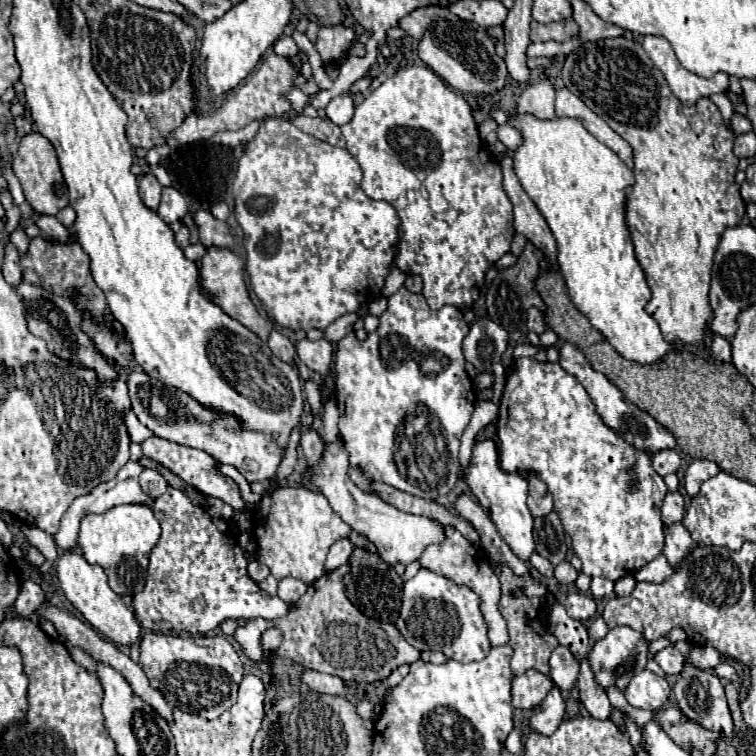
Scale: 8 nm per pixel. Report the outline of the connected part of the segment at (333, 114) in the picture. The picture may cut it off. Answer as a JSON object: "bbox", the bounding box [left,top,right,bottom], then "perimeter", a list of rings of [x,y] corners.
{"bbox":[325,92,353,126],"perimeter":[[[345,92],[345,94],[341,94],[341,96],[335,96],[335,98],[327,104],[325,112],[327,112],[327,118],[329,118],[331,122],[335,122],[337,126],[347,124],[347,122],[353,118],[353,98],[351,98],[351,94]]]}

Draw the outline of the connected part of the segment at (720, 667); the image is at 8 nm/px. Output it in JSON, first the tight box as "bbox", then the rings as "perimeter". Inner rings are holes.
{"bbox":[714,662,738,681],"perimeter":[[[723,662],[723,664],[722,663],[718,664],[714,668],[714,671],[719,676],[719,678],[724,678],[730,681],[738,680],[738,675],[735,669],[726,662]]]}

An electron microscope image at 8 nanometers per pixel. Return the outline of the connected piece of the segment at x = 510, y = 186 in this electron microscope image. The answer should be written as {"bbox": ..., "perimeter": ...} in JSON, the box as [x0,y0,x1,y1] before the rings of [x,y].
{"bbox":[497,156,557,270],"perimeter":[[[503,156],[497,160],[501,170],[503,170],[503,188],[505,194],[509,196],[511,204],[513,204],[513,222],[515,222],[515,230],[519,234],[523,234],[527,240],[531,240],[535,246],[539,246],[551,268],[557,270],[557,250],[555,250],[555,238],[545,222],[545,218],[541,216],[541,212],[537,210],[537,206],[533,204],[533,200],[525,194],[525,190],[521,188],[515,172],[513,172],[513,158],[511,156]]]}

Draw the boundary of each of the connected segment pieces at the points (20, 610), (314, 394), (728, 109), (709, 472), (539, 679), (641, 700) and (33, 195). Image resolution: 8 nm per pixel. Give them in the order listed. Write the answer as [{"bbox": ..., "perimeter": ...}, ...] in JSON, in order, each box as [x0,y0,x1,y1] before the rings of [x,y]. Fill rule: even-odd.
[{"bbox":[13,580,45,616],"perimeter":[[[24,580],[20,587],[17,602],[15,602],[13,610],[15,610],[19,616],[37,612],[37,608],[41,608],[41,604],[45,602],[45,592],[43,592],[43,588],[31,580]]]},{"bbox":[305,380,323,418],"perimeter":[[[311,380],[305,382],[305,396],[307,396],[307,402],[315,414],[315,418],[323,418],[323,404],[321,404],[321,392],[319,392],[319,386]]]},{"bbox":[709,93,733,128],"perimeter":[[[725,93],[713,94],[709,96],[710,100],[720,109],[726,126],[731,128],[731,118],[733,115],[733,106]]]},{"bbox":[685,460,719,496],"perimeter":[[[693,460],[685,474],[685,490],[689,496],[695,496],[705,480],[719,474],[719,466],[713,460]]]},{"bbox":[513,670,553,710],"perimeter":[[[527,670],[513,678],[513,706],[531,710],[543,702],[547,692],[553,688],[553,680],[537,670]]]},{"bbox":[625,670,671,710],"perimeter":[[[649,670],[639,672],[627,686],[625,698],[631,706],[645,708],[645,710],[659,710],[667,704],[671,694],[671,686],[665,678],[655,676]]]},{"bbox":[13,132,69,216],"perimeter":[[[29,132],[29,134],[25,134],[21,138],[17,156],[13,160],[13,170],[15,170],[15,176],[19,178],[19,182],[23,186],[27,202],[39,214],[51,214],[51,216],[55,216],[61,208],[65,208],[69,204],[67,188],[65,188],[65,180],[63,180],[63,174],[61,174],[61,168],[59,168],[59,162],[57,162],[55,148],[39,132]]]}]

